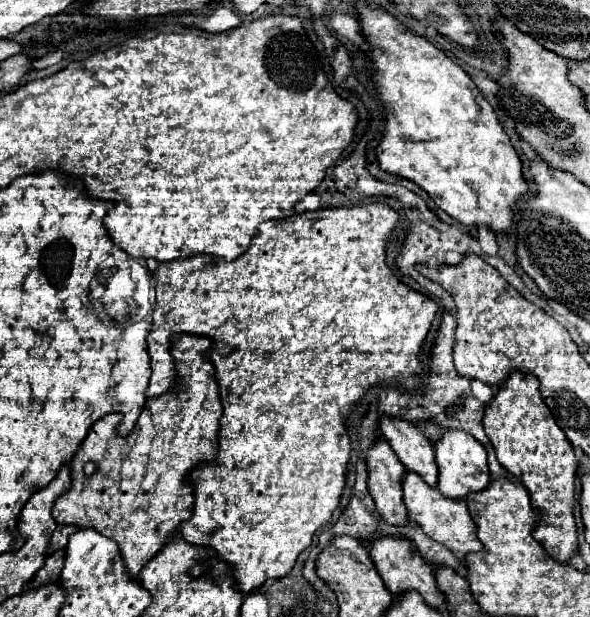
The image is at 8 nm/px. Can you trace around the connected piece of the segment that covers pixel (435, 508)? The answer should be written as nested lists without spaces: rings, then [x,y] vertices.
[[[406,472],[402,480],[402,488],[404,488],[404,504],[408,508],[408,516],[424,530],[424,534],[428,534],[432,540],[452,550],[452,554],[460,560],[464,560],[466,554],[482,550],[482,542],[476,536],[476,524],[464,500],[452,500],[442,496],[436,488],[426,486],[426,482],[422,482],[422,478],[418,478],[418,474],[412,472]]]

